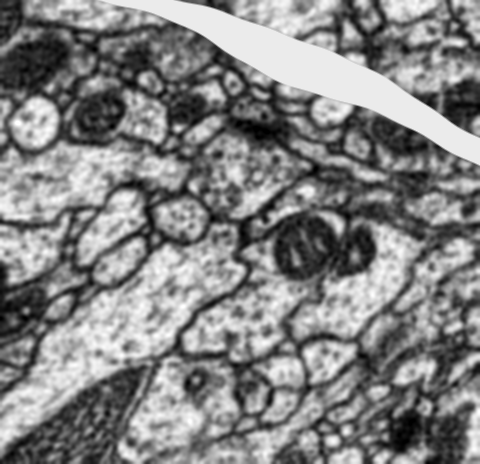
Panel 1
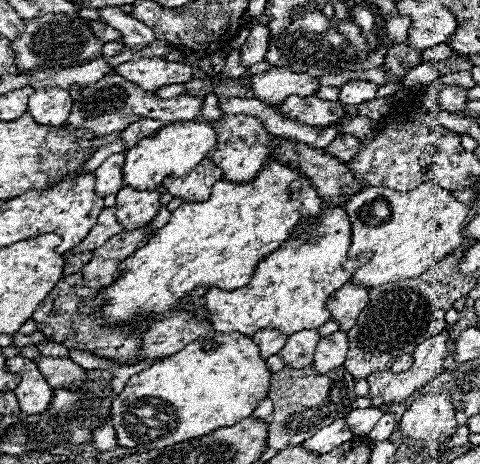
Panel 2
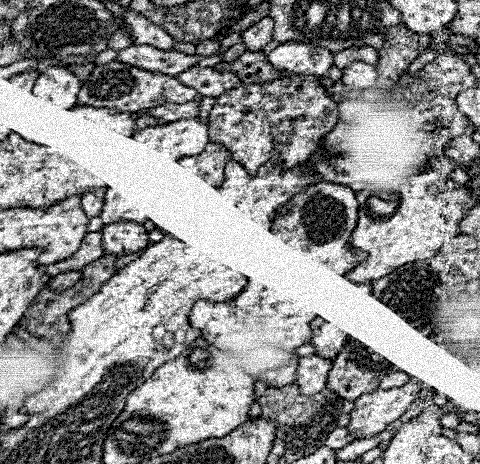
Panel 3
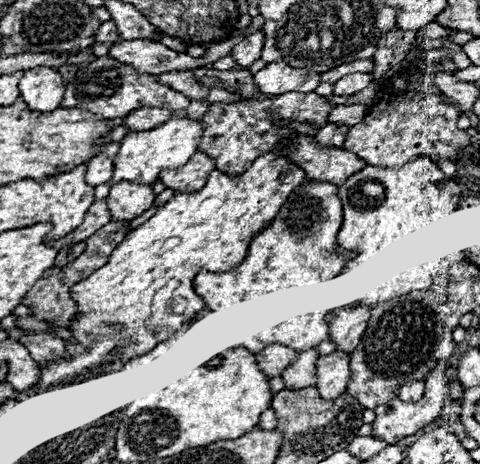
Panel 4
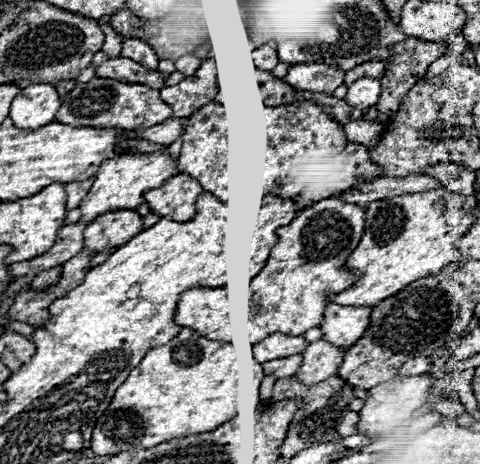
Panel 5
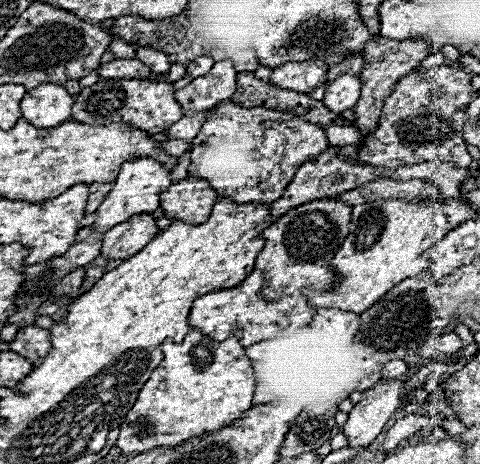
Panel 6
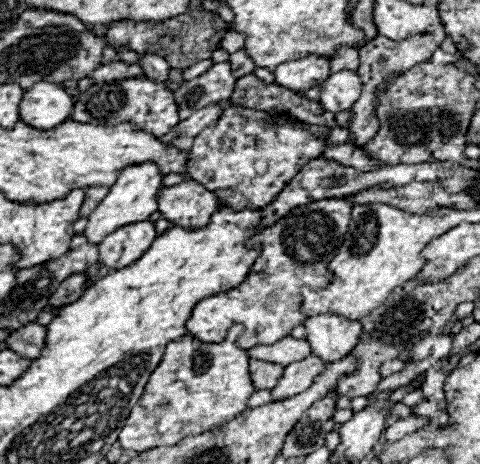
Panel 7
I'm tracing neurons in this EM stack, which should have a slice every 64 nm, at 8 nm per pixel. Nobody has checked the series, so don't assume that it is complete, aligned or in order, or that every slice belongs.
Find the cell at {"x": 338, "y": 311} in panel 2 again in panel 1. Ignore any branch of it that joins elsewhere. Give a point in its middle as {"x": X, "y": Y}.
{"x": 324, "y": 361}

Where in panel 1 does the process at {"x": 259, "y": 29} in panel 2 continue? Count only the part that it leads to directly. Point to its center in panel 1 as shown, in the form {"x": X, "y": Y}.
{"x": 233, "y": 85}

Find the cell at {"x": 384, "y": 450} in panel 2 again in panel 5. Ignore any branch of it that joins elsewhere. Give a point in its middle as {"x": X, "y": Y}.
{"x": 362, "y": 460}

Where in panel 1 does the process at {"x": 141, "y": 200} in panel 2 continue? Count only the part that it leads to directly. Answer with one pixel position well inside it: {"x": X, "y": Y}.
{"x": 116, "y": 265}

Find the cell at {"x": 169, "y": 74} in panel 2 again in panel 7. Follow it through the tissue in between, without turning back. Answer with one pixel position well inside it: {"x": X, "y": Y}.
{"x": 120, "y": 71}

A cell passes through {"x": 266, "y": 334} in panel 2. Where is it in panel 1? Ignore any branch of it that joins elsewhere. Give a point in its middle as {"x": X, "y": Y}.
{"x": 280, "y": 372}

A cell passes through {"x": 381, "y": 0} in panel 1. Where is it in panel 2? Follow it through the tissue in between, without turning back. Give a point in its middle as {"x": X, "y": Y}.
{"x": 431, "y": 23}

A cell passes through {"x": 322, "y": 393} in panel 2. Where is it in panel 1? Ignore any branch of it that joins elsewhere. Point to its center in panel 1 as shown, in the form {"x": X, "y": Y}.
{"x": 295, "y": 463}

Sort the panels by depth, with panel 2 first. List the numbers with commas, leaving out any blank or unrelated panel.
2, 4, 3, 5, 6, 7, 1

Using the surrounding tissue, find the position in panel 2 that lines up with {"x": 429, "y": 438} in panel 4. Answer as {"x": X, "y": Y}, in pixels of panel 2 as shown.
{"x": 418, "y": 408}

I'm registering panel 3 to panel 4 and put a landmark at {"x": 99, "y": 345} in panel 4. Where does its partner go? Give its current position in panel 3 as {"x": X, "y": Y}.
{"x": 97, "y": 376}

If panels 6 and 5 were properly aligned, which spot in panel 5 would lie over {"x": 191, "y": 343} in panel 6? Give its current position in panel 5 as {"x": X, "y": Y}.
{"x": 174, "y": 344}

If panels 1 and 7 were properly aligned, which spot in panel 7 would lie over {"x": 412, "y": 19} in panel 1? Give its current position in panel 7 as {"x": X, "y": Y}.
{"x": 406, "y": 34}

